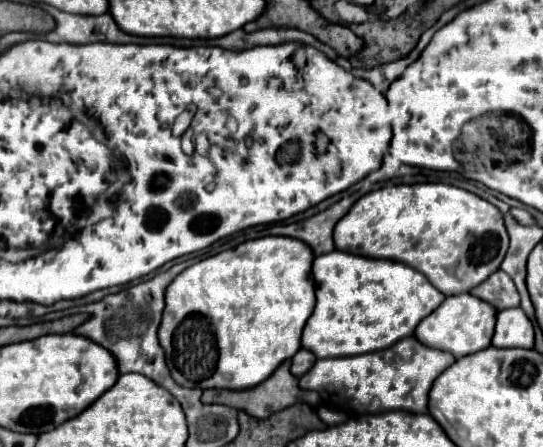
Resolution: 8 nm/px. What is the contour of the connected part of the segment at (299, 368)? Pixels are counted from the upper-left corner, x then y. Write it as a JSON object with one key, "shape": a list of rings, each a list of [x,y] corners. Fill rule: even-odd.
{"shape":[[[300,349],[300,351],[292,357],[292,367],[290,367],[292,375],[302,377],[306,371],[310,371],[310,367],[314,365],[314,361],[316,361],[316,357],[314,357],[310,351]]]}

